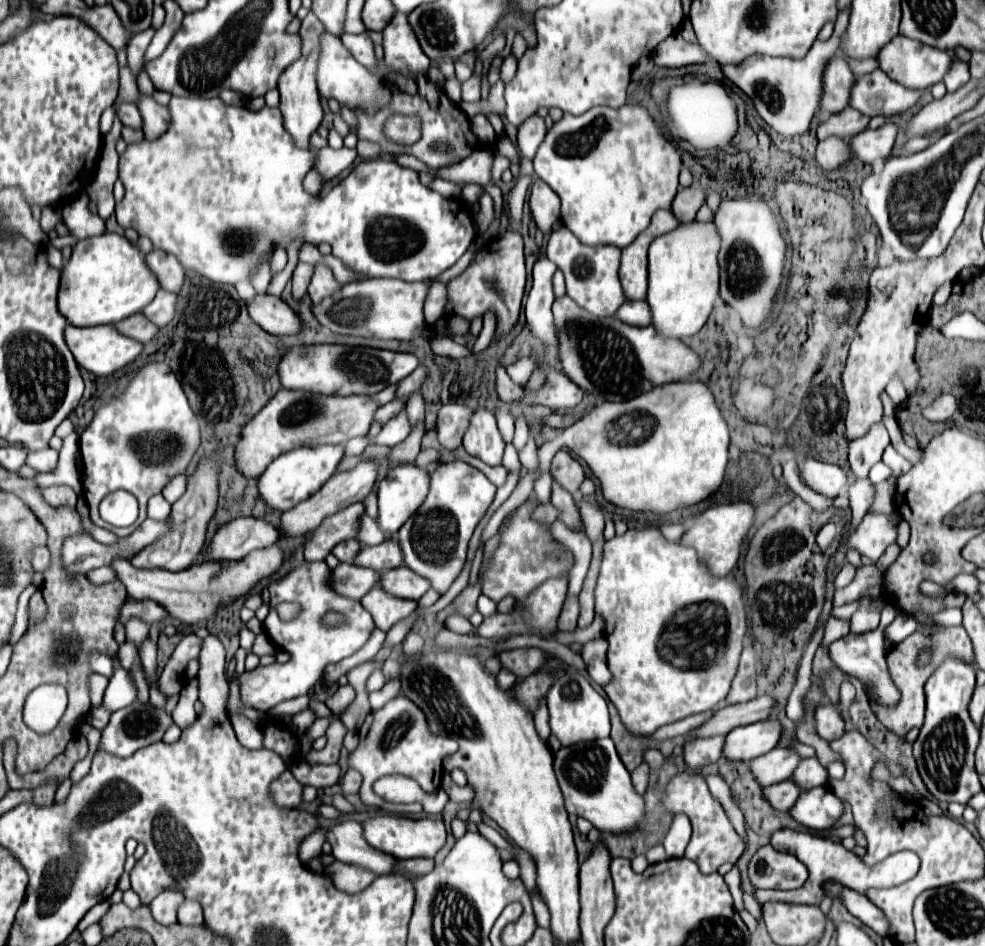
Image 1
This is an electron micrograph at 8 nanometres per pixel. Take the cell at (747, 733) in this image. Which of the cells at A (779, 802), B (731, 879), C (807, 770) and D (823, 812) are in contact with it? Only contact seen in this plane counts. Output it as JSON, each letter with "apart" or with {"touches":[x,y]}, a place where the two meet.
{"A":"apart","B":"apart","C":"apart","D":"apart"}

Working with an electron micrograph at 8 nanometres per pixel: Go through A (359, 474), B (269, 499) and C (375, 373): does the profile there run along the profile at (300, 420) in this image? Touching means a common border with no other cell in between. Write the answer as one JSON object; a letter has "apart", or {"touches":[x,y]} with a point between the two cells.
{"A":"apart","B":{"touches":[299,447]},"C":{"touches":[324,394]}}

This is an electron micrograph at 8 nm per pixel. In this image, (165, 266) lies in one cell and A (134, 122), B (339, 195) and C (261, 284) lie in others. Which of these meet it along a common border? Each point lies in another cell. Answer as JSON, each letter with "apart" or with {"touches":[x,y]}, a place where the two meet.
{"A":"apart","B":{"touches":[171,255]},"C":"apart"}

